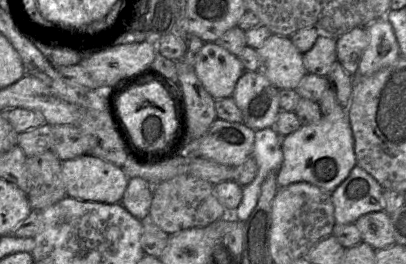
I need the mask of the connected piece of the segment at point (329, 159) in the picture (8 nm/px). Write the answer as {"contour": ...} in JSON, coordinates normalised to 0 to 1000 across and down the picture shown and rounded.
{"contour":[[[857,417],[837,447],[793,447],[776,470],[744,473],[695,523],[697,614],[680,659],[687,705],[751,689],[818,731],[877,629],[872,523],[857,451]]]}

